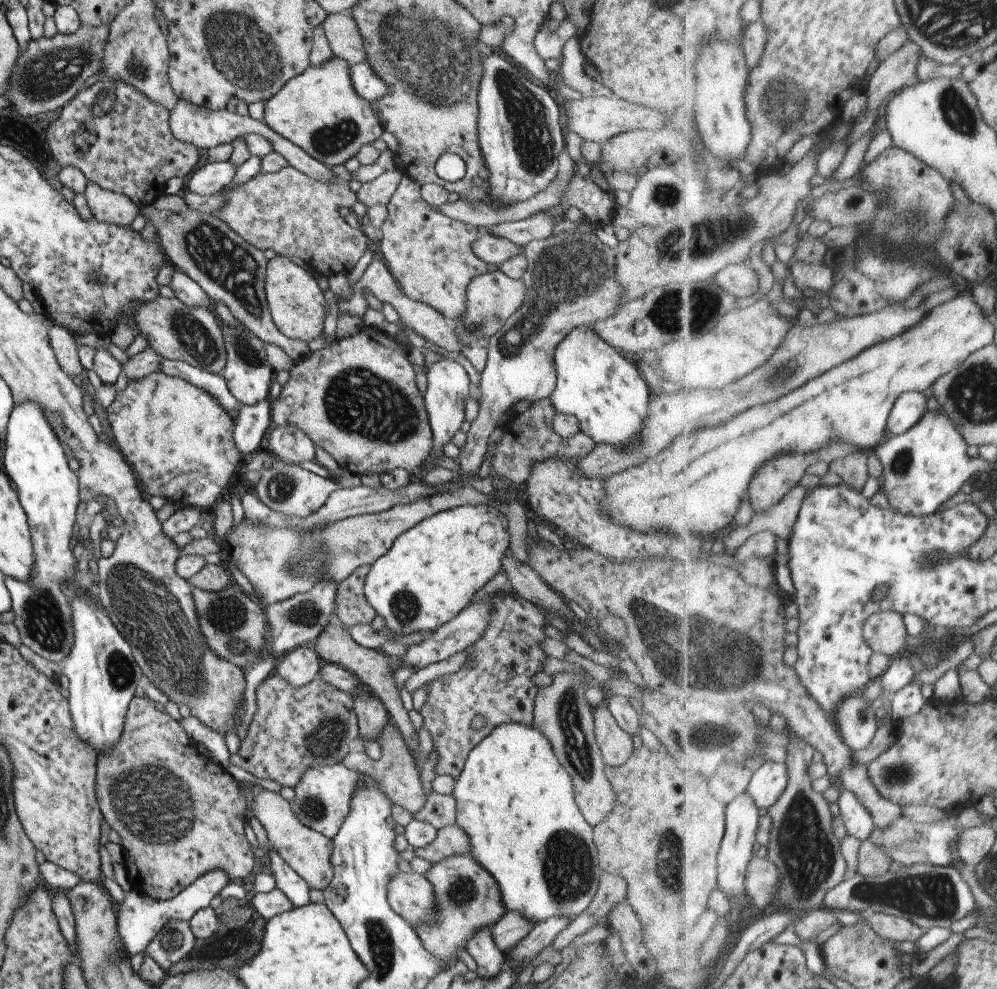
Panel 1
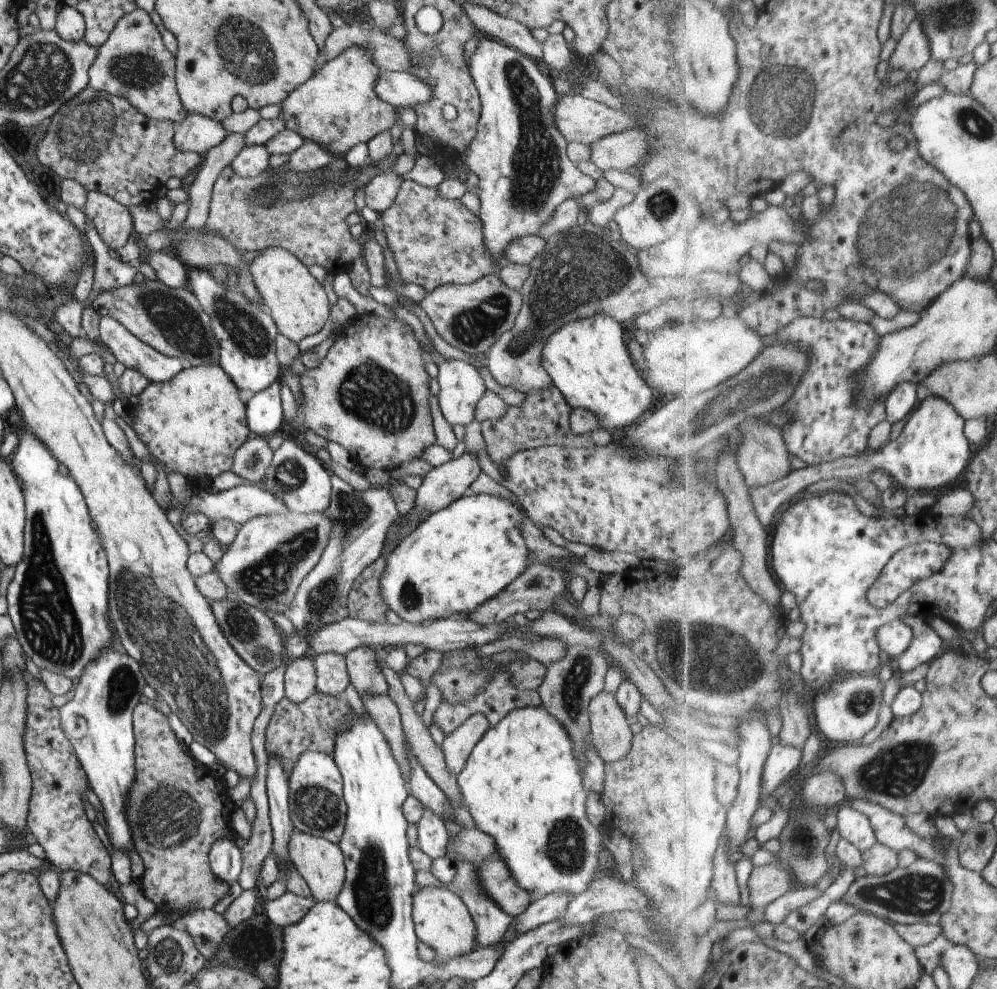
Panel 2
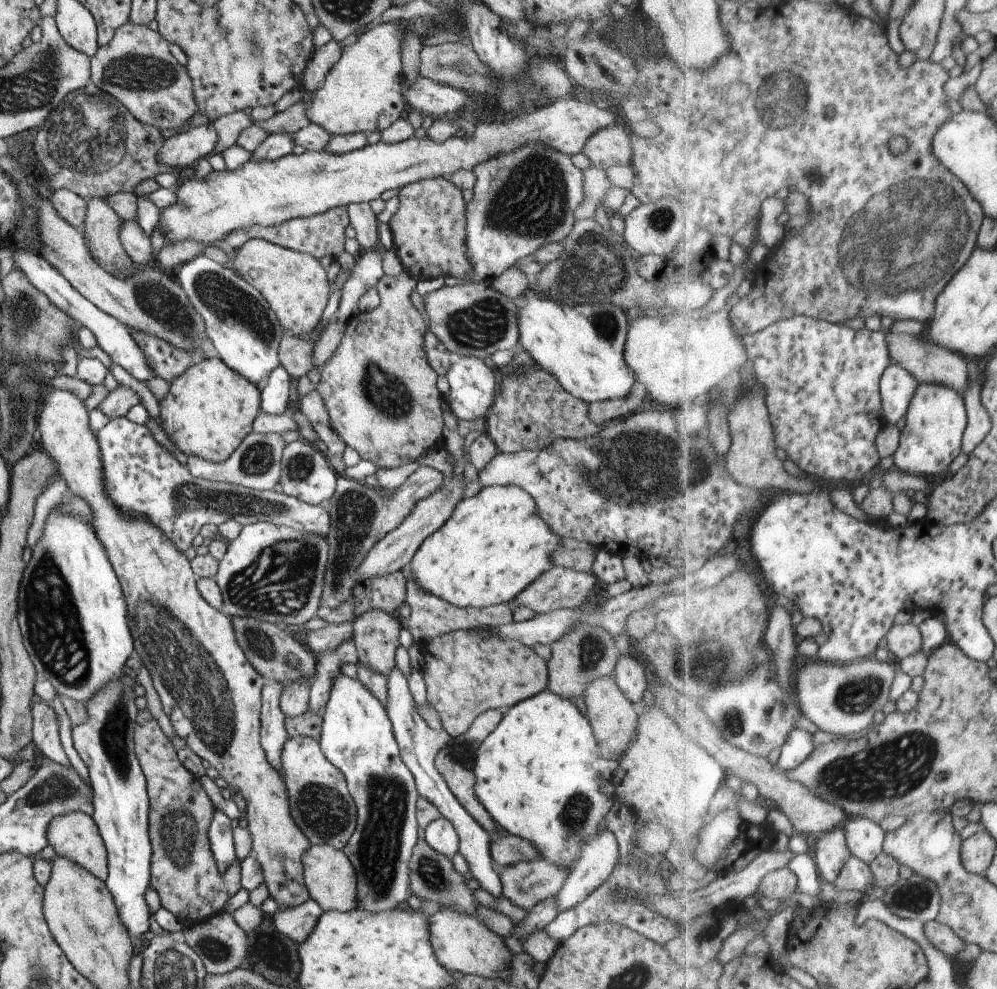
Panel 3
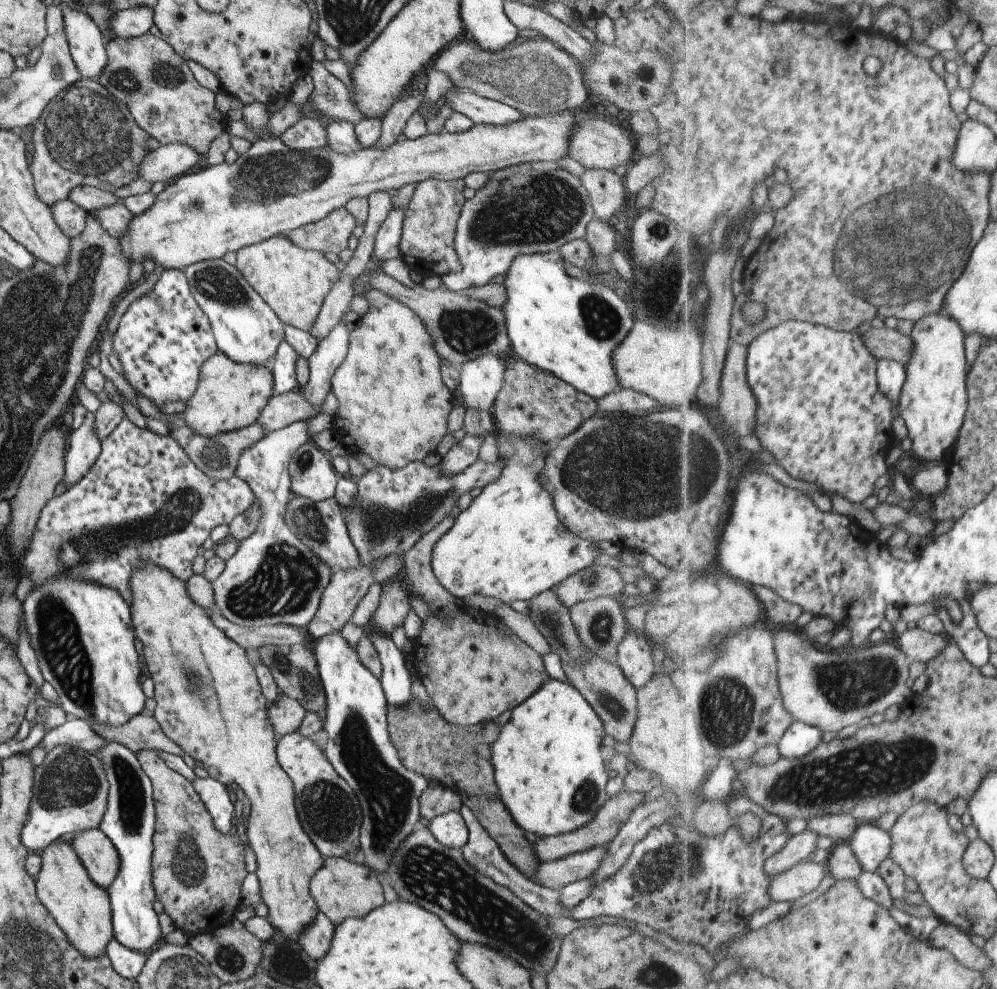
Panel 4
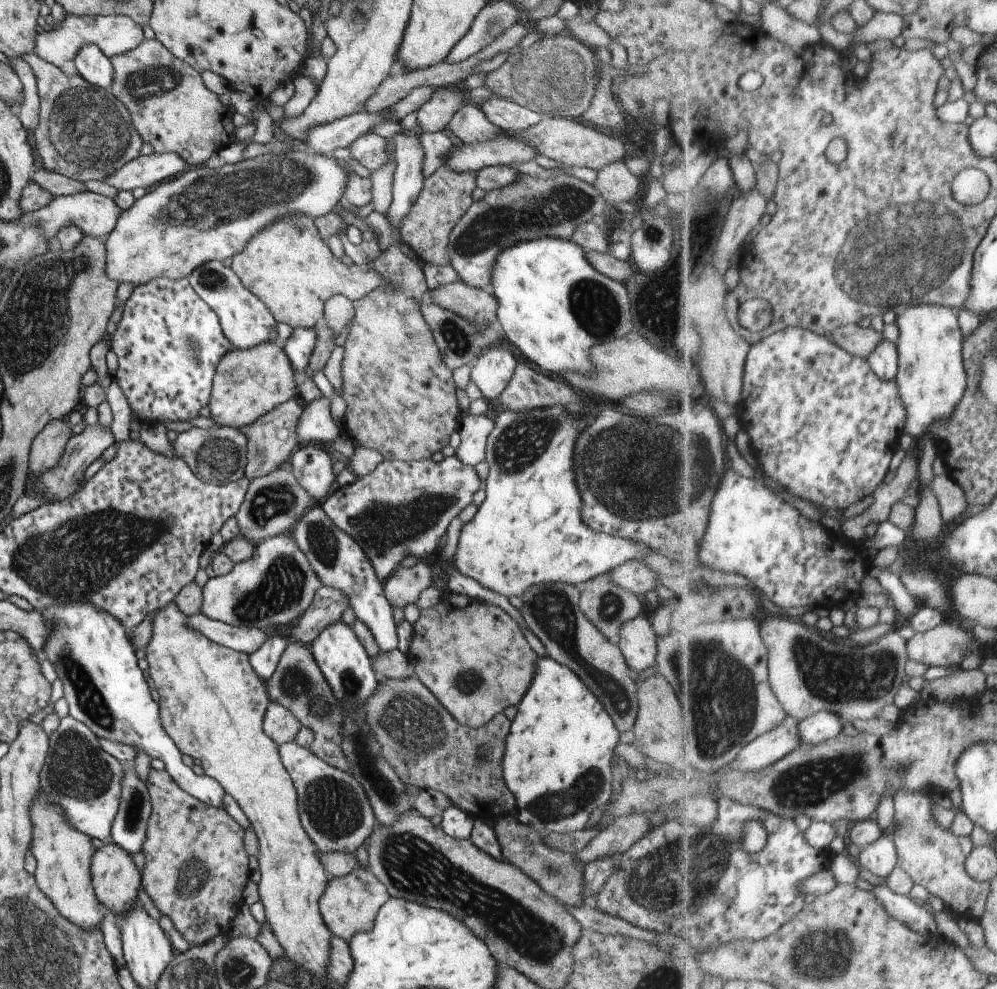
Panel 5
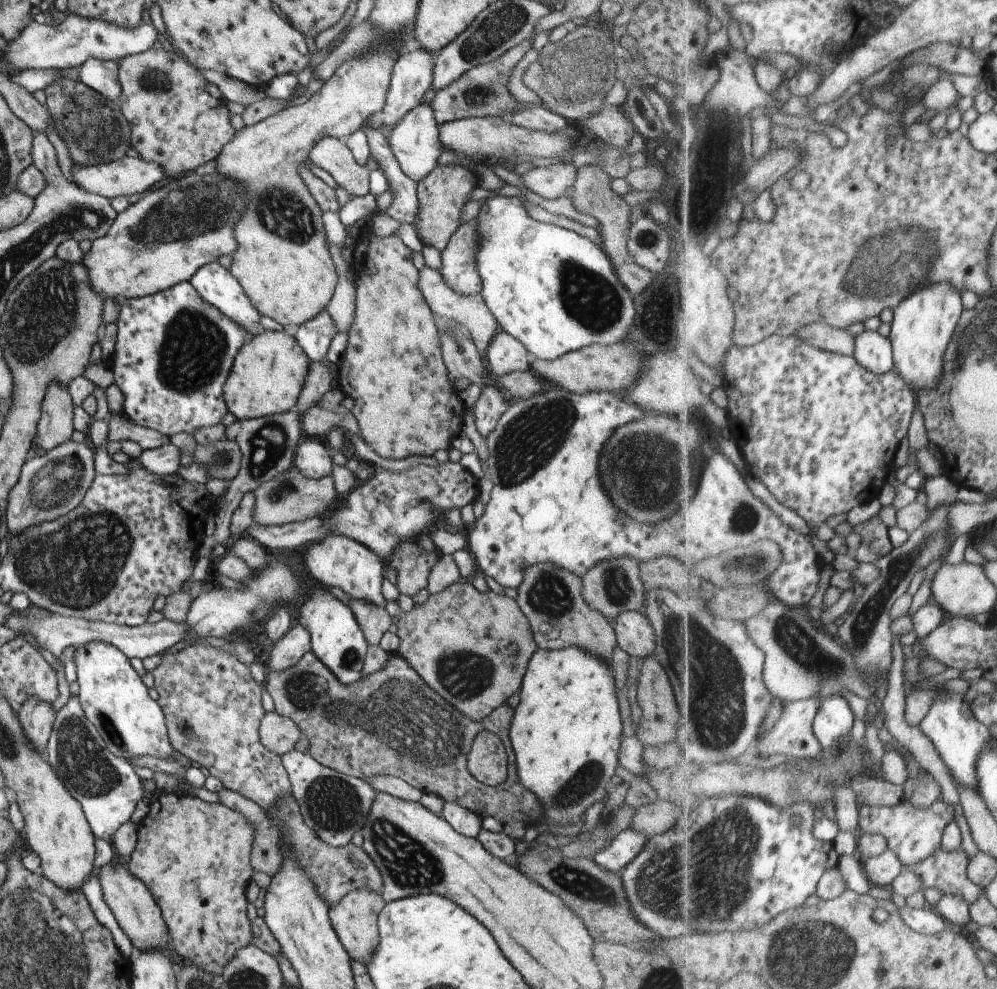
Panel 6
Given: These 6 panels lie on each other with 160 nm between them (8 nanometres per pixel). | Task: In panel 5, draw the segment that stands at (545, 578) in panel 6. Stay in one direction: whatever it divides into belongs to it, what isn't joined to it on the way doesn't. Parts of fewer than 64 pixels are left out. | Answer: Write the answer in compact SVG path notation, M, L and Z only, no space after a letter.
M535 584L521 594L521 607L518 611L527 628L545 647L549 658L567 666L589 693L597 698L615 730L618 733L632 731L638 704L637 685L616 643L605 640L601 632L597 632L597 628L579 612L577 604L580 592L580 587L571 584Z

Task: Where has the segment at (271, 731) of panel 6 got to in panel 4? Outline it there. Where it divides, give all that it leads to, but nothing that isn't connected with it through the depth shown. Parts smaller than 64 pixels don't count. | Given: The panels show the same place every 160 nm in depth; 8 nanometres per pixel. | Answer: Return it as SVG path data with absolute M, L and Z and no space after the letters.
M285 695L277 696L266 709L266 717L277 738L297 731L305 713L306 710L295 699Z

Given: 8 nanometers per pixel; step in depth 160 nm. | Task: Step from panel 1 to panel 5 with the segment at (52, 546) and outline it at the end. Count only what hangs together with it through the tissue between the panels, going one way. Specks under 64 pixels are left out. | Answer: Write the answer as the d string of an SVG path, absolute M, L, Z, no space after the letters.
M86 601L51 604L40 613L51 632L47 632L39 656L52 665L62 683L68 715L85 724L98 738L141 748L151 759L161 760L164 770L183 792L205 806L223 810L225 790L213 778L205 774L197 776L189 766L185 766L181 754L163 732L157 704L151 699L145 682L144 668L137 663L135 649L124 632L123 624L111 616L111 612L97 610Z

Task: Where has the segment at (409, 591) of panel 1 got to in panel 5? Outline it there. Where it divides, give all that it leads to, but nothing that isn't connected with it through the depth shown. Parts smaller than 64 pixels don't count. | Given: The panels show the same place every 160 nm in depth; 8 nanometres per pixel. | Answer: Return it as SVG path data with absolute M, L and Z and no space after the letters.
M539 408L529 412L503 410L495 416L491 434L486 441L484 462L488 474L484 478L485 500L466 524L462 524L451 558L455 570L473 578L493 594L520 597L529 586L553 583L581 587L587 581L607 573L623 562L643 558L652 551L637 540L599 534L581 524L579 492L571 472L571 456L575 438L587 426L594 412L586 409L579 420L569 416L563 408Z

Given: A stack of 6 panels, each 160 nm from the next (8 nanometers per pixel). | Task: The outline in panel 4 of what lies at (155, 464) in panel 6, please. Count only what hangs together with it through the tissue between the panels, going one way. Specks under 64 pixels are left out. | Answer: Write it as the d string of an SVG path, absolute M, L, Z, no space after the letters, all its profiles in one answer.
M257 422L252 425L217 433L206 437L196 433L187 423L174 428L169 436L181 447L181 450L187 455L187 458L209 478L216 481L222 481L234 476L239 455L246 449L252 447L258 440L264 436L263 428Z

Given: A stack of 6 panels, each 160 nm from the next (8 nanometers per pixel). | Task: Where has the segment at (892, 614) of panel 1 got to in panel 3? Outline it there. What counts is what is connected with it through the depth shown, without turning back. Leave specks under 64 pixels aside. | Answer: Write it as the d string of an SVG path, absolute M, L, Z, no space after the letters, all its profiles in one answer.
M911 622L895 625L886 636L887 648L893 659L902 659L917 654L924 646L924 638L919 626Z

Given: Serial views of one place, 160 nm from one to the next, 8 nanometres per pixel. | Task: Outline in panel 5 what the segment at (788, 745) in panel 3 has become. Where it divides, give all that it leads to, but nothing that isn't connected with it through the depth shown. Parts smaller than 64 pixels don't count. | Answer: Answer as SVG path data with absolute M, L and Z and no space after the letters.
M819 712L799 724L801 746L804 744L821 744L840 736L845 728L845 722L839 714Z

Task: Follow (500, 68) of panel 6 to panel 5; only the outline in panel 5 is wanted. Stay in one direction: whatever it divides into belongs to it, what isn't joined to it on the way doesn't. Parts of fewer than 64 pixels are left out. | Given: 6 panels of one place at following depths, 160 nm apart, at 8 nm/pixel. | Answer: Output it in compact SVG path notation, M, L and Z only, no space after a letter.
M462 84L436 88L429 100L421 104L416 112L418 132L442 131L451 120L453 112L466 104L466 96L467 91L462 89Z

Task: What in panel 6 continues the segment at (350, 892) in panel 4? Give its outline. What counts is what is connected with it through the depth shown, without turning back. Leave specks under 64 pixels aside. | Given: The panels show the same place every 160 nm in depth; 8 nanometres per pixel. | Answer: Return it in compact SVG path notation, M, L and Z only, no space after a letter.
M357 888L341 896L337 904L331 904L327 910L327 918L331 929L335 932L337 939L350 960L357 960L365 965L371 958L373 948L379 942L379 933L377 932L377 914L383 908L384 903L381 896L377 893L367 890L367 888Z

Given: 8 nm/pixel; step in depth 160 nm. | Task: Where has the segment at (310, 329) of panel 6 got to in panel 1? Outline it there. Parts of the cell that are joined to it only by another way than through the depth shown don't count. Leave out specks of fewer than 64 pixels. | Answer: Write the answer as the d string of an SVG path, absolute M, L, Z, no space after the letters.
M269 398L257 404L243 405L237 410L232 437L244 462L263 447L263 438L271 424Z

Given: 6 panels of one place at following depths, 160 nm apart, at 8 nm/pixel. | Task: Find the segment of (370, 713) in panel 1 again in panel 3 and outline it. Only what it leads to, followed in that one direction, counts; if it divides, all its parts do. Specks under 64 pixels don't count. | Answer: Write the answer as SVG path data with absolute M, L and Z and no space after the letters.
M369 609L355 618L351 625L357 663L387 678L394 665L398 630L402 625L400 619L379 609Z

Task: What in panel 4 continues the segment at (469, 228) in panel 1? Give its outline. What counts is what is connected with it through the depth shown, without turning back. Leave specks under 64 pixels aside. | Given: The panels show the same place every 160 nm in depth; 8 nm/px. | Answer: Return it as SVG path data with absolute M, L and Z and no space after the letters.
M428 178L417 184L405 208L399 250L402 262L416 276L446 276L459 272L459 259L453 246L455 225L465 200L461 193L462 179L439 180Z

